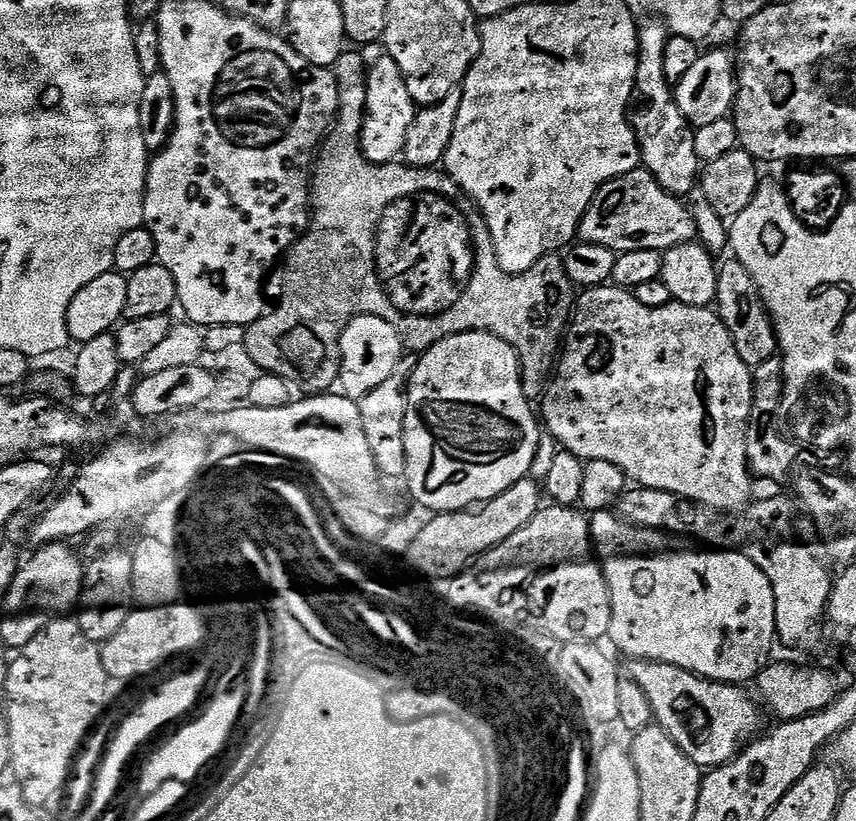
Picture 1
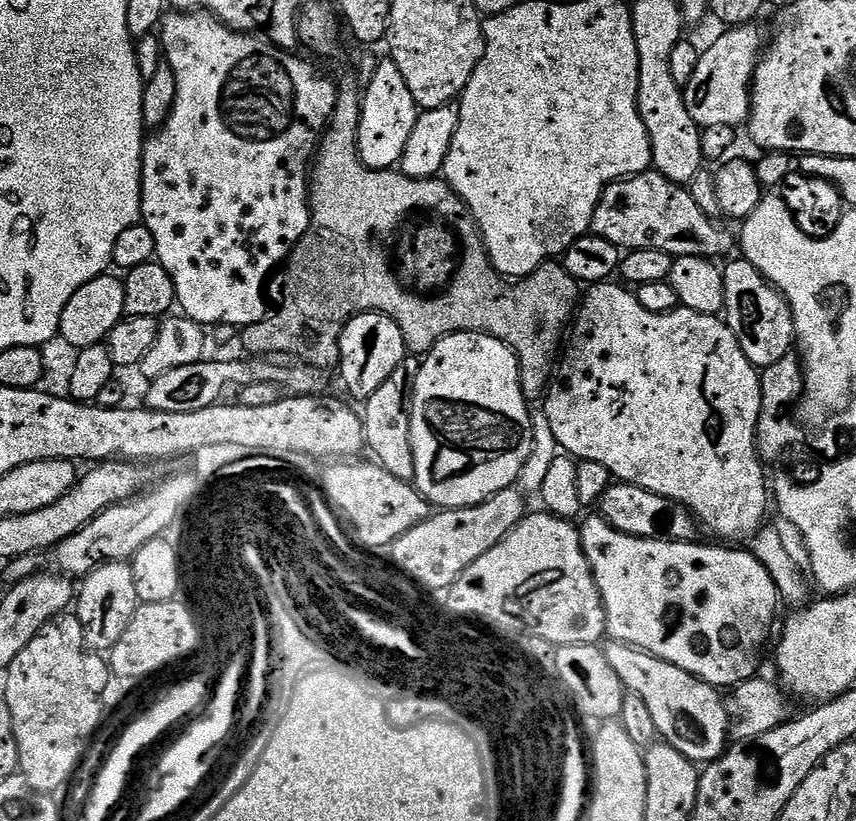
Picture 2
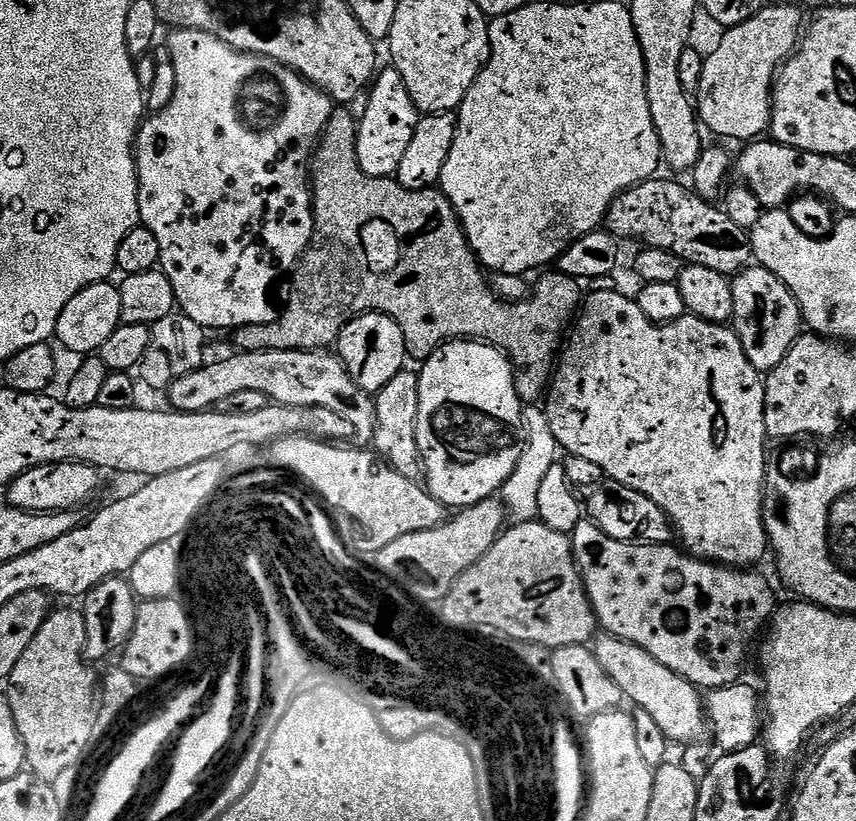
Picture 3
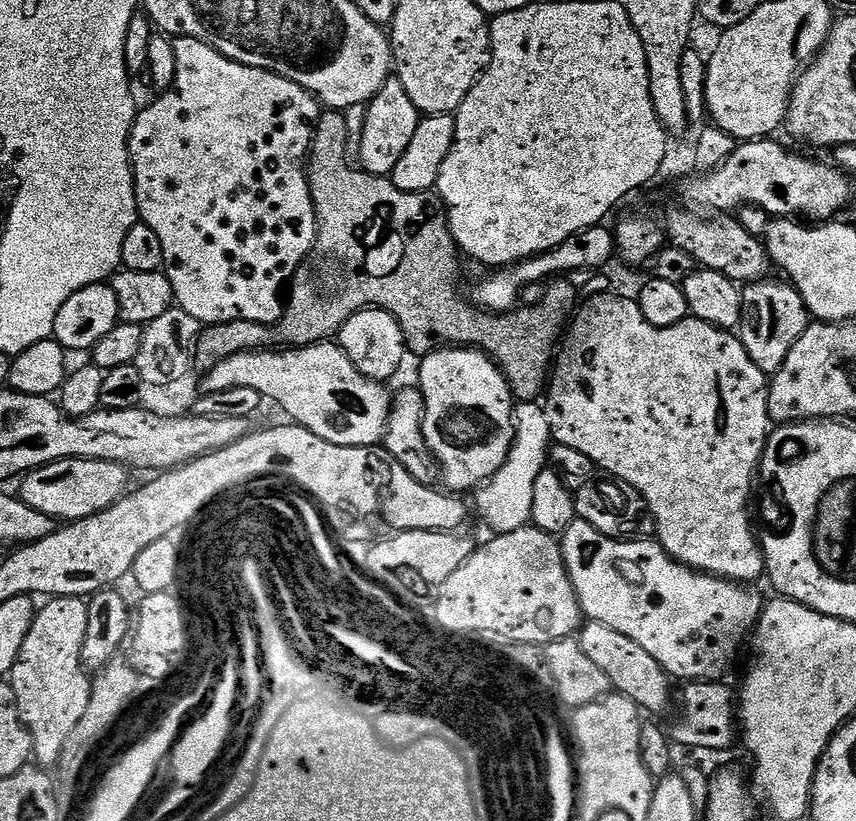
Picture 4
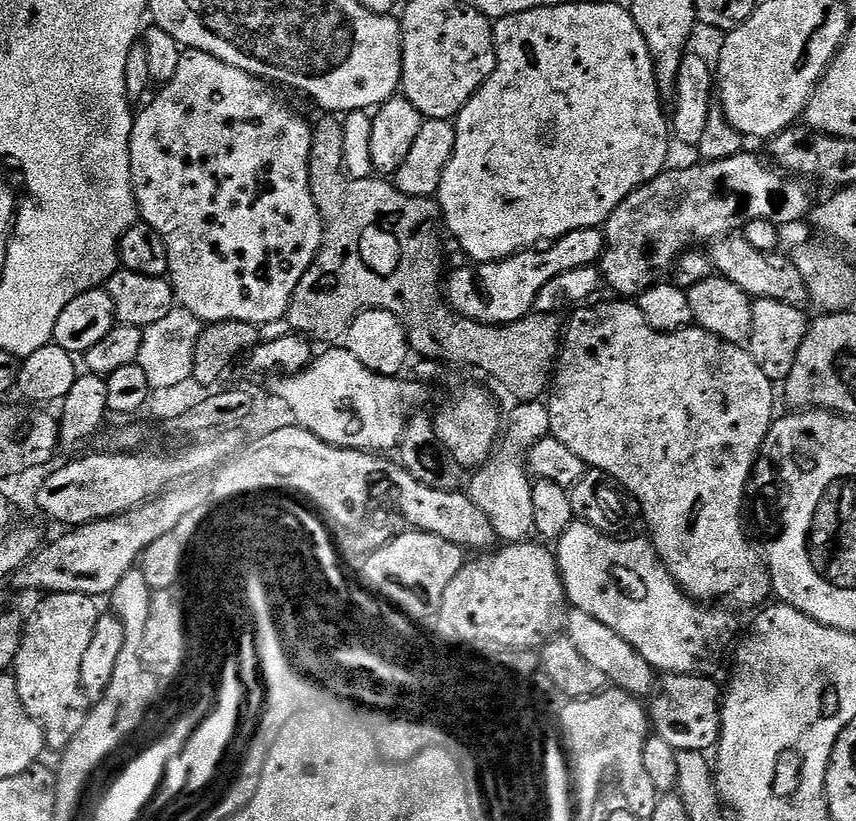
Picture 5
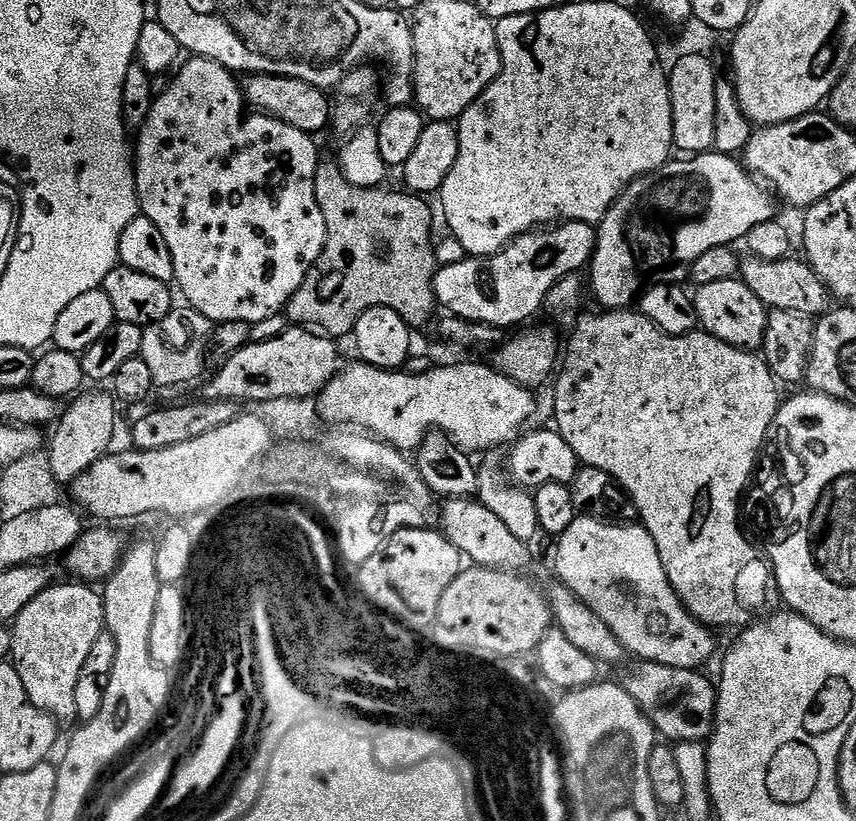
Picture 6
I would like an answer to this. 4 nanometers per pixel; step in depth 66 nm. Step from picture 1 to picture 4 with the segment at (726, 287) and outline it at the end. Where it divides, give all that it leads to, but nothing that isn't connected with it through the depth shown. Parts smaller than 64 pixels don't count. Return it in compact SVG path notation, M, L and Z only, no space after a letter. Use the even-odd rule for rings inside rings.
M765 278L743 285L740 297L742 298L742 318L738 335L744 344L744 349L750 354L754 366L765 374L774 374L786 362L786 356L802 338L802 334L810 323L808 308L804 299L796 293L791 283L779 284L776 280Z

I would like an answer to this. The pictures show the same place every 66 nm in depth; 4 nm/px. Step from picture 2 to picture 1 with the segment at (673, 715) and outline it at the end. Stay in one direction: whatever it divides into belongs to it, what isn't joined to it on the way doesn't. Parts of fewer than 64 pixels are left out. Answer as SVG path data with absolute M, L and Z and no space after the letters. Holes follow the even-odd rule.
M632 660L629 665L628 672L626 668L627 679L638 682L638 686L642 686L642 691L646 693L646 698L650 698L655 723L664 728L672 741L701 769L711 770L727 764L761 731L761 705L751 691L744 692L748 690L734 684L722 684L719 680L707 680L705 676L696 676L678 666L660 664L656 660Z

